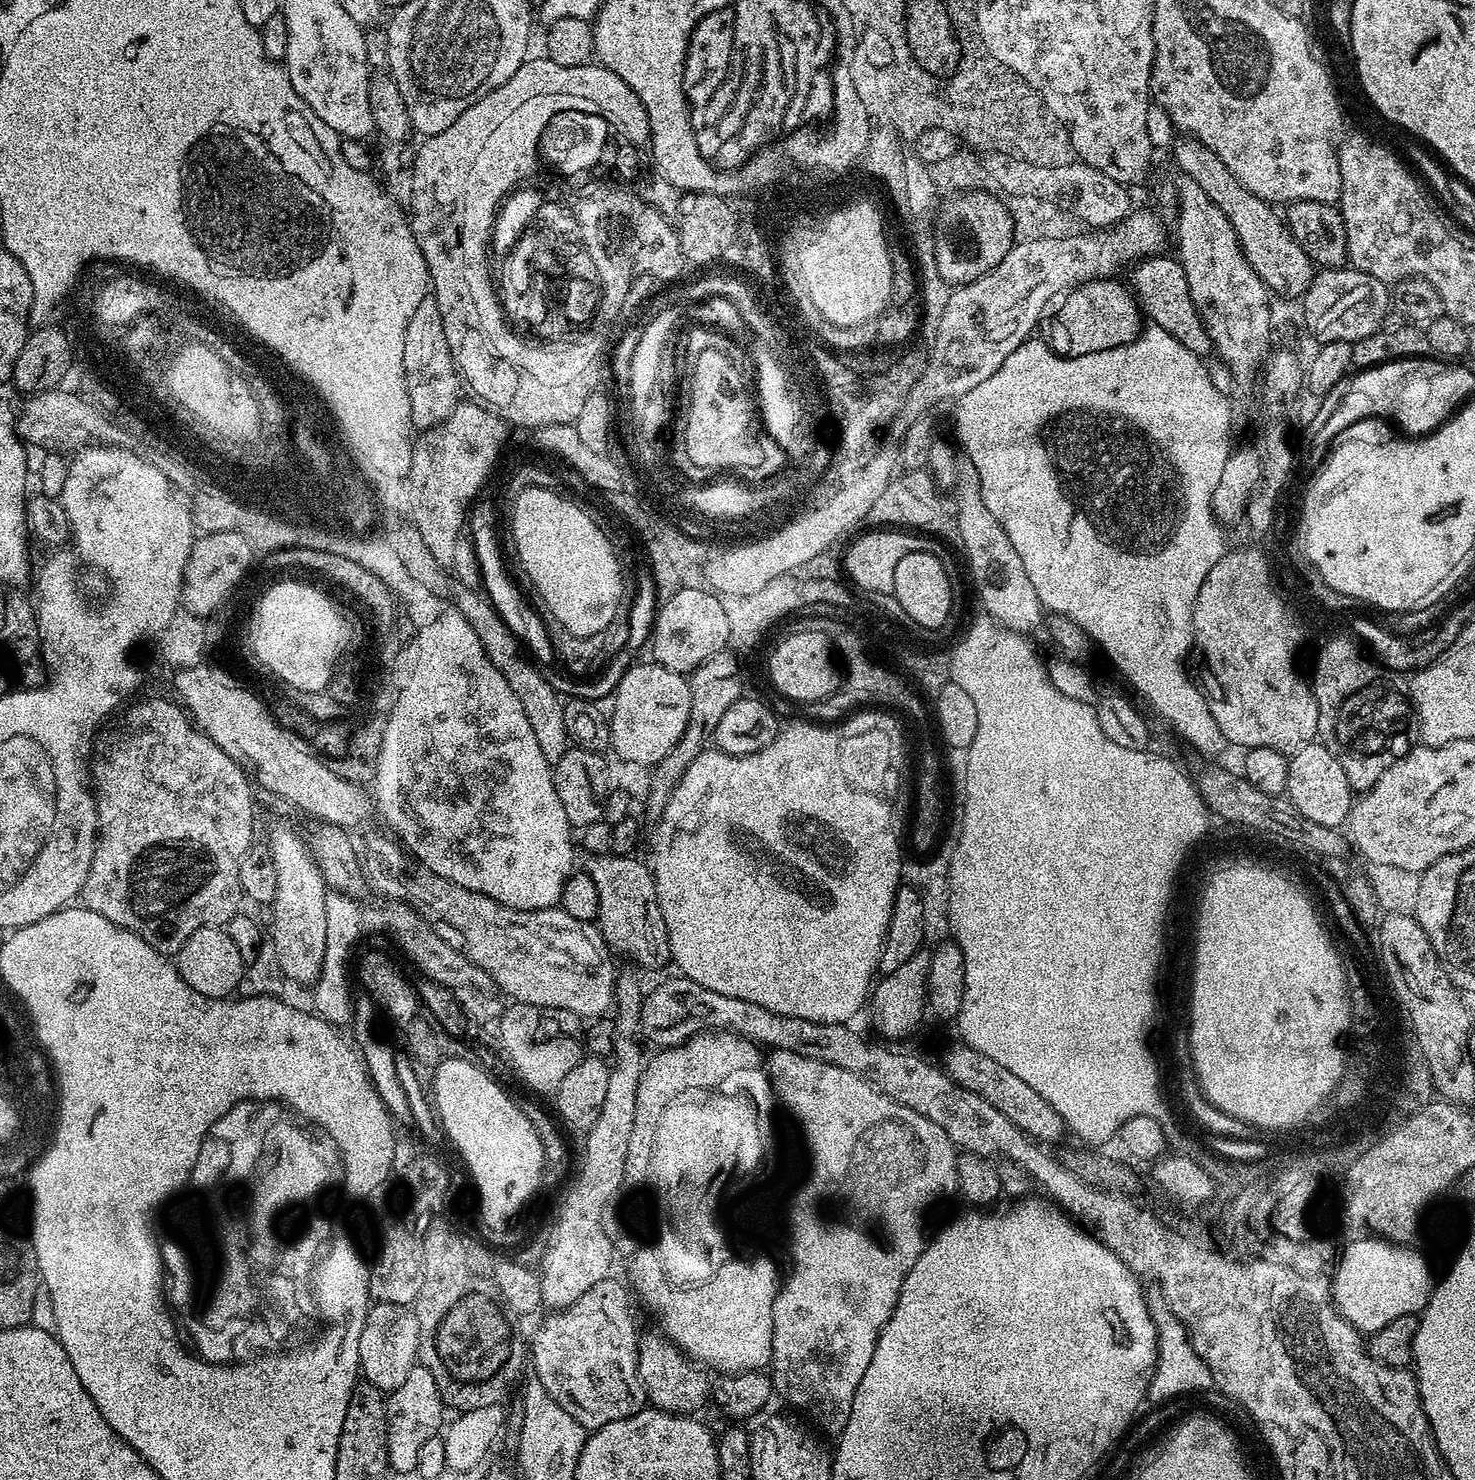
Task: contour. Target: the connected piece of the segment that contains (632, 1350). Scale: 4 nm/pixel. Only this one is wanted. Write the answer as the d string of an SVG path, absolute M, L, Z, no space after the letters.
M615 1278L590 1286L578 1302L553 1311L548 1317L545 1315L530 1336L530 1368L536 1371L533 1372L535 1379L546 1386L546 1394L550 1394L550 1398L554 1398L554 1402L558 1402L562 1410L585 1430L618 1422L618 1418L630 1418L646 1406L644 1387L638 1378L638 1331L632 1321L632 1308L628 1305L629 1289L623 1286Z

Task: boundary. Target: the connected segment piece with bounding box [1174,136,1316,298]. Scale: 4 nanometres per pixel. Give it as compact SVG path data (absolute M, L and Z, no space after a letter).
M1190 136L1179 137L1174 146L1176 168L1192 177L1208 198L1222 210L1230 220L1239 244L1252 268L1275 295L1301 297L1309 288L1316 273L1315 265L1305 251L1298 246L1296 239L1289 234L1287 223L1267 200L1251 194L1246 186L1231 173L1230 168L1200 140Z

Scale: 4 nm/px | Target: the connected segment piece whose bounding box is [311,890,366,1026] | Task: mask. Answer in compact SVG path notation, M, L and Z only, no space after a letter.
M335 890L329 891L326 898L326 958L322 964L322 970L320 971L320 977L315 982L312 992L312 1004L315 1015L321 1016L323 1020L327 1020L329 1024L333 1026L351 1025L352 1013L353 1013L353 999L354 991L348 985L348 959L352 956L352 947L360 940L360 931L364 928L364 918L366 922L366 916L360 913L360 904L349 893L338 892Z

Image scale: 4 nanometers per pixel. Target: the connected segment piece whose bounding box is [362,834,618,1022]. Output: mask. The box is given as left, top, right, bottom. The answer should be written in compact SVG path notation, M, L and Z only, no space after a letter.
M381 834L369 838L368 848L364 848L362 854L371 864L371 887L376 887L377 893L393 899L403 900L407 897L408 900L413 900L413 904L420 908L422 919L434 929L438 938L450 942L454 950L464 952L466 958L474 962L474 966L482 966L482 970L486 970L486 974L494 978L497 989L509 996L509 1001L539 1008L566 1010L591 1022L598 1016L596 1000L611 1001L615 997L618 968L612 965L613 953L604 949L607 941L593 921L570 918L570 914L566 914L559 906L542 910L514 910L510 906L494 902L494 898L486 894L471 892L453 883L445 884L443 880L429 876L423 870L412 872L401 845Z

